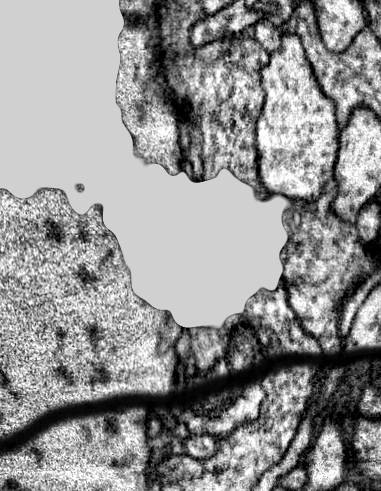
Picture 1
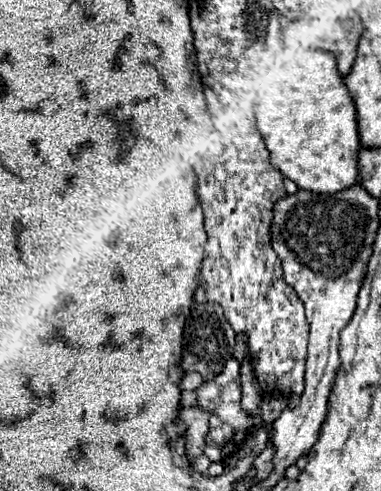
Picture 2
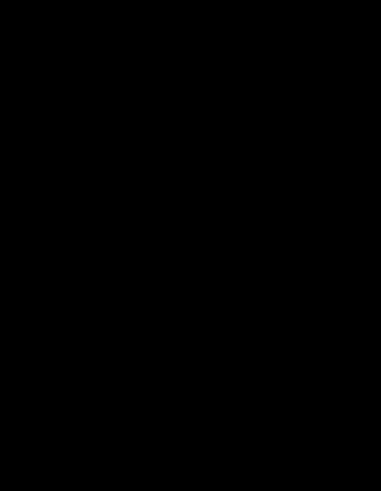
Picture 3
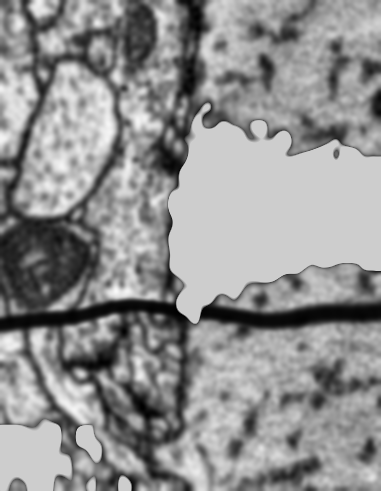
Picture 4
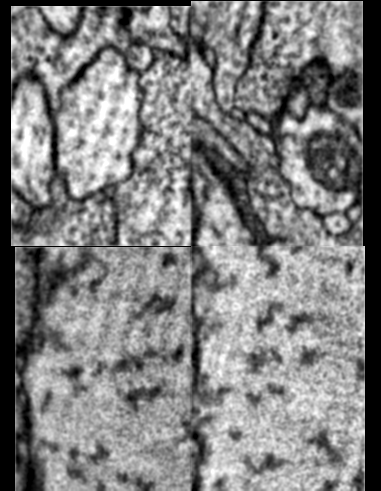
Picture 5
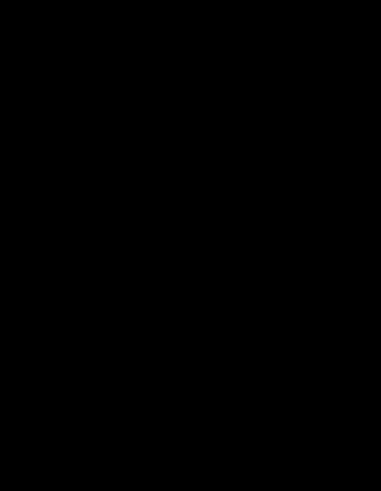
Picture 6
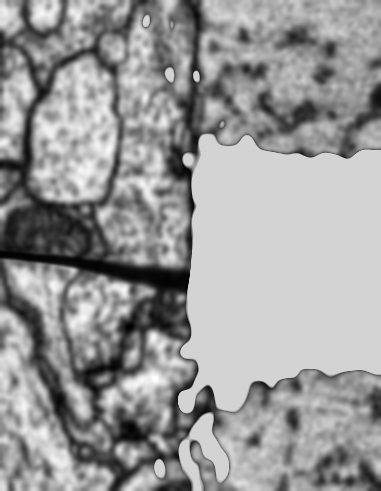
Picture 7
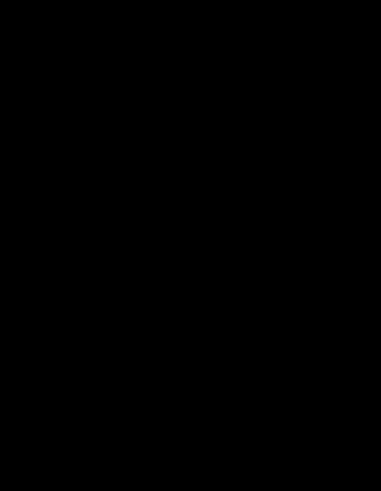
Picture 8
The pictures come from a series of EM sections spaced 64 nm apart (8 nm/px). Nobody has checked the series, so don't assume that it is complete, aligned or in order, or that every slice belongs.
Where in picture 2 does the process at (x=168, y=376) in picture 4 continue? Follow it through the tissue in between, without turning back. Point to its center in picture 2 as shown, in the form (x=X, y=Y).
(x=195, y=417)

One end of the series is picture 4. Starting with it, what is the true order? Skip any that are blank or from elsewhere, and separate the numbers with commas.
4, 2, 7, 5, 1

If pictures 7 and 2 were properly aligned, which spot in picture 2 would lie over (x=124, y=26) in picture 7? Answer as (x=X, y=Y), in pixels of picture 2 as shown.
(x=280, y=21)

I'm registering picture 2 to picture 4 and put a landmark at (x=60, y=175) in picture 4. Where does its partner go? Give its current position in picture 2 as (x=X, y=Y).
(x=317, y=152)

